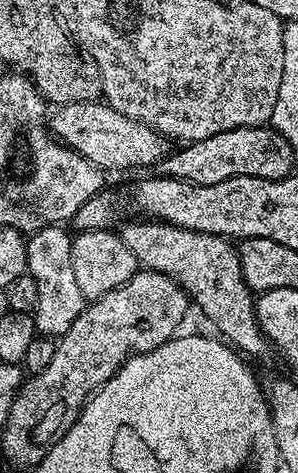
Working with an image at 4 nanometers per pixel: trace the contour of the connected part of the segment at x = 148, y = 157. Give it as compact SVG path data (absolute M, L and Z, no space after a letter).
M105 101L63 103L55 111L58 112L55 115L53 112L48 119L50 134L58 142L80 153L80 157L101 167L103 172L110 173L117 167L153 168L172 150L171 140L167 136L132 117L124 117L124 113L112 109Z

